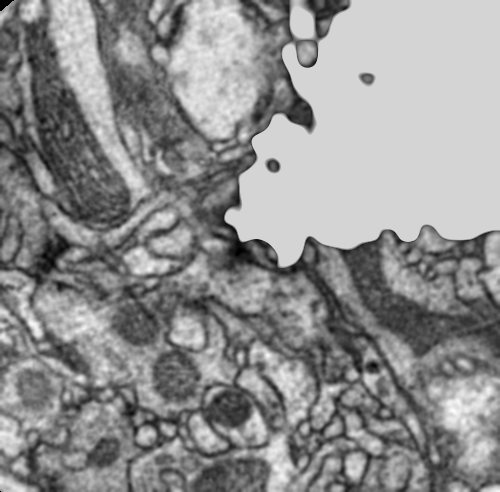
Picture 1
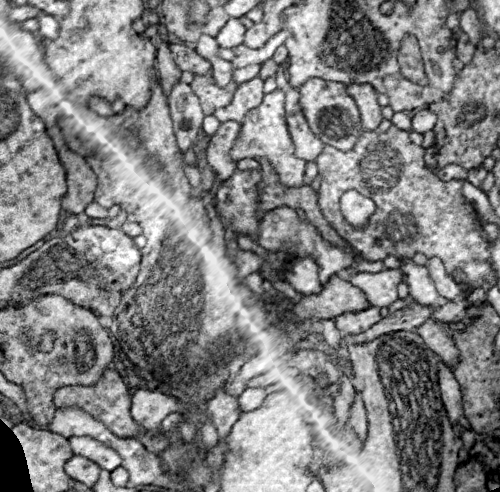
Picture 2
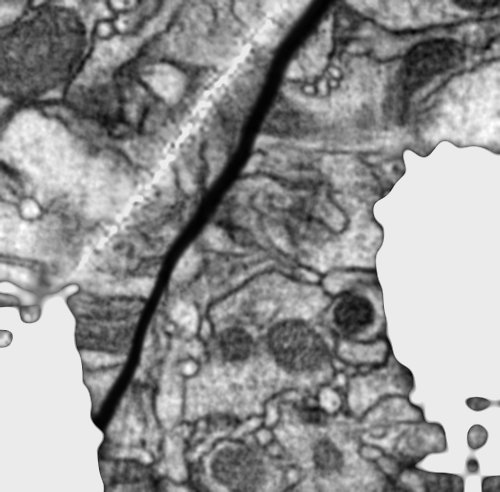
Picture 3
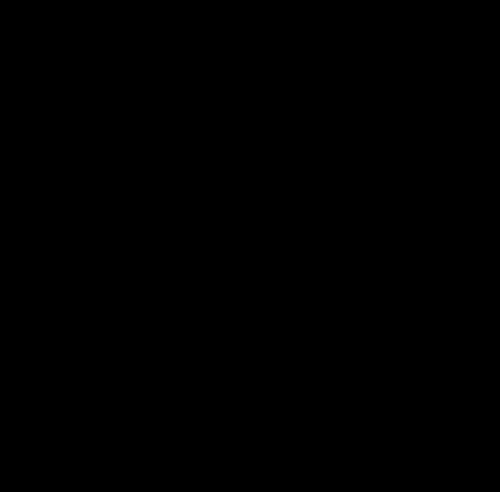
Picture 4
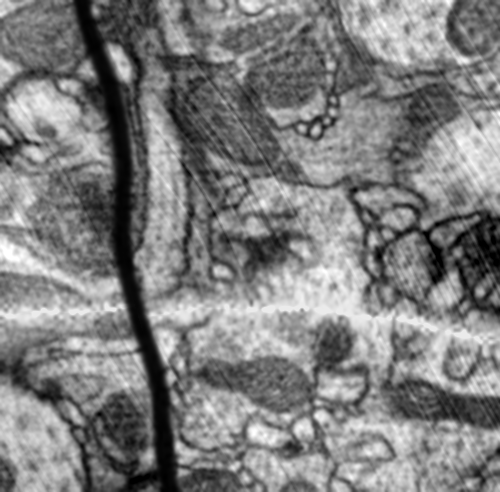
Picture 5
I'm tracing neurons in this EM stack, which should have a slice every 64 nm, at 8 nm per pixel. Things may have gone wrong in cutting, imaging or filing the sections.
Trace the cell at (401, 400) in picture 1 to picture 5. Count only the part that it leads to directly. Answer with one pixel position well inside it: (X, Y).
(402, 218)

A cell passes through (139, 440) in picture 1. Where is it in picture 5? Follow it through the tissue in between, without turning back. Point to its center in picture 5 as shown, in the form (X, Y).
(304, 429)

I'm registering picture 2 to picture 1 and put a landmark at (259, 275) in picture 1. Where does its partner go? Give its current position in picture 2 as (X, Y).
(271, 243)

